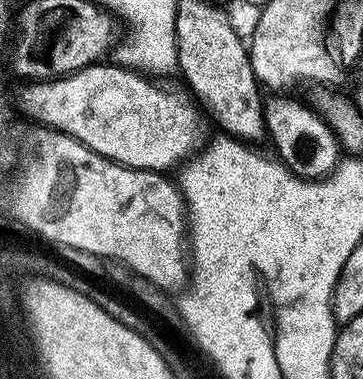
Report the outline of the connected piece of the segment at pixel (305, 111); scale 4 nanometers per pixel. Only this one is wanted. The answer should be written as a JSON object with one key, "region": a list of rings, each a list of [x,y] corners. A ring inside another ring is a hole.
{"region":[[[276,96],[264,111],[264,124],[267,137],[272,137],[276,148],[275,157],[288,167],[291,174],[305,180],[323,180],[336,169],[342,157],[342,147],[335,131],[309,105],[294,102],[290,96]]]}

